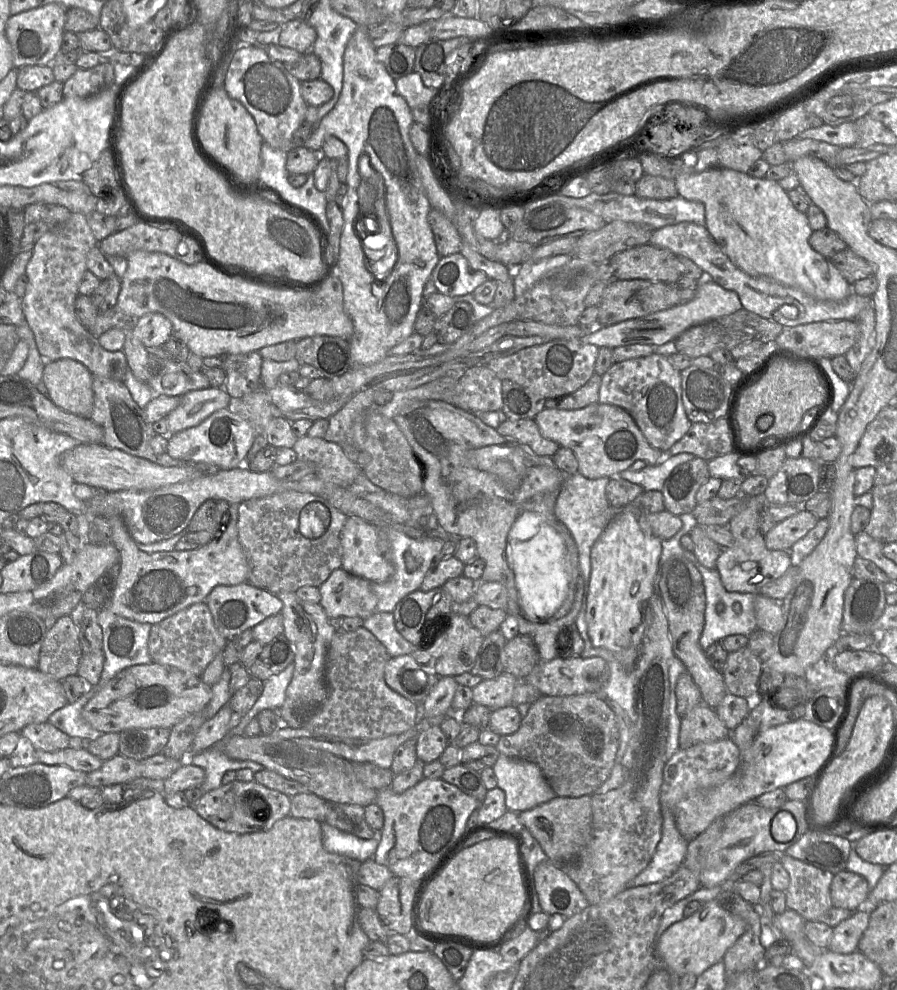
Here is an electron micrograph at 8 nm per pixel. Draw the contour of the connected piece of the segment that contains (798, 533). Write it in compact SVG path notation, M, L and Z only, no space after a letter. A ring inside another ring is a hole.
M804 508L777 523L766 535L765 545L770 550L790 551L818 522L818 518Z

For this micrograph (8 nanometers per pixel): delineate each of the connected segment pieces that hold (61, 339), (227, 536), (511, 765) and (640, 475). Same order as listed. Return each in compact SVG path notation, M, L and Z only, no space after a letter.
M72 213L64 223L52 226L34 245L25 275L29 282L22 301L25 321L34 333L43 365L62 358L82 363L93 376L123 381L128 370L125 353L104 349L98 339L84 327L75 314L75 299L87 270L87 255L98 244L87 218Z
M231 503L229 505L227 512L229 514L229 522L219 538L215 538L208 544L190 551L173 550L146 553L137 547L119 514L106 517L111 526L113 544L120 553L121 565L116 587L108 603L108 609L121 617L153 625L193 604L205 602L206 597L216 586L247 583L249 564L238 538L239 505L239 503Z
M499 754L493 770L497 787L505 793L507 811L520 813L556 796L534 763Z
M680 453L677 455L670 455L663 462L657 465L647 465L639 471L624 470L611 478L625 479L631 483L641 486L645 491L661 491L665 481L672 472L672 470L687 461L695 458L690 453Z

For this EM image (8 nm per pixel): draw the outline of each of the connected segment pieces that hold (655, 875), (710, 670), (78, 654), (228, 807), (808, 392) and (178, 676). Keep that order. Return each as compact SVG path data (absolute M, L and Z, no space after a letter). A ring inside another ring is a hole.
M663 809L661 813L661 839L651 862L630 882L630 886L661 882L672 876L685 860L688 841L677 830L673 812L669 809Z
M683 556L672 557L659 566L656 577L656 591L661 596L665 609L669 636L673 651L685 665L698 686L702 702L715 709L728 693L722 672L716 670L708 661L705 651L699 645L704 627L706 597L702 577L696 566Z
M69 615L57 619L41 646L37 669L62 681L75 675L83 656L78 629Z
M238 779L205 792L194 805L196 812L214 827L238 834L264 831L276 821L290 815L291 797L267 788L254 779L243 782Z
M784 359L774 361L766 375L740 396L735 410L735 422L740 443L744 447L787 434L800 427L807 413L826 402L825 383L813 366L791 363Z
M150 663L144 665L134 665L124 670L120 671L115 677L113 677L108 683L106 683L99 691L97 691L92 698L86 703L82 710L82 717L87 721L95 730L99 733L109 733L117 732L120 733L123 730L127 729L137 729L137 728L169 728L171 729L175 724L188 717L191 714L200 712L206 708L208 703L212 698L212 687L205 684L201 677L195 676L190 673L183 672L179 669L163 666L157 663Z

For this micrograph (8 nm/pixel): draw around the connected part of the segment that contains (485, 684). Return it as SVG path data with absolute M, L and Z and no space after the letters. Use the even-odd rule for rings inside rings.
M507 673L482 680L472 688L473 704L485 706L492 711L513 705L513 692L518 681Z

